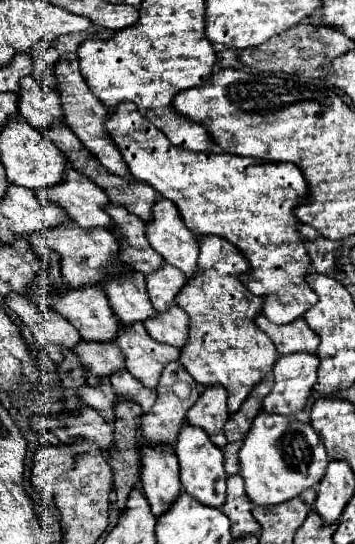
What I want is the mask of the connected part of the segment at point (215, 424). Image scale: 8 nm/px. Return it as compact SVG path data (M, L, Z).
M222 385L206 387L186 415L188 425L204 429L210 441L216 443L220 449L226 447L224 423L228 421L228 417L230 415L226 409L226 389Z

